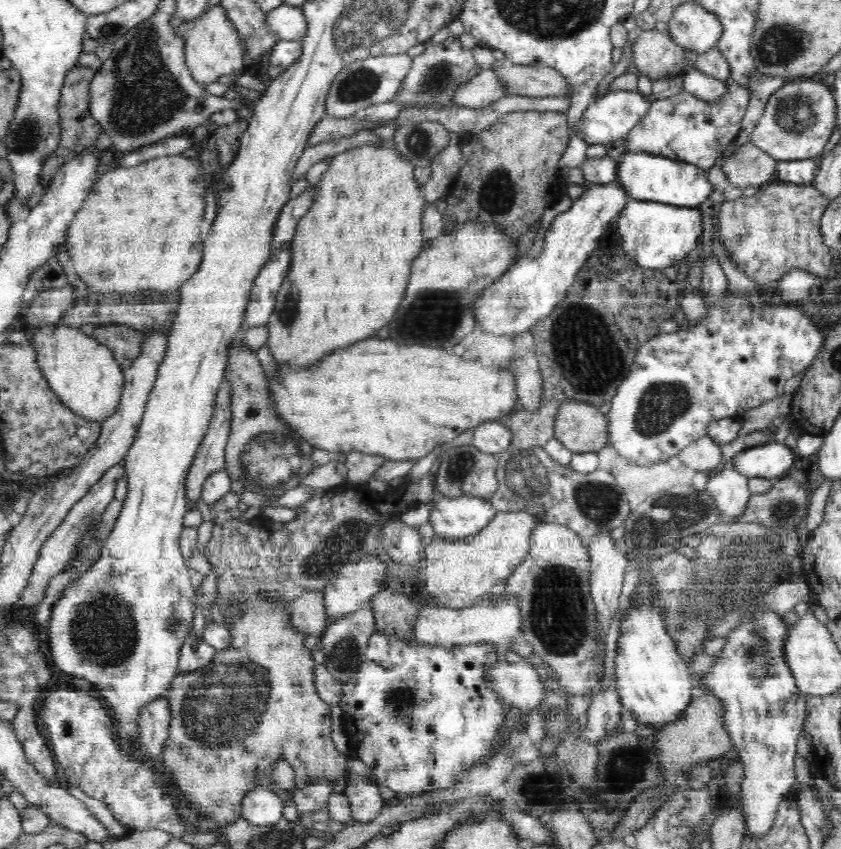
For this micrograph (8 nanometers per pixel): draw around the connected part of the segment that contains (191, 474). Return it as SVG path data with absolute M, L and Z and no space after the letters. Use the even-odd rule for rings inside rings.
M227 380L218 388L208 430L200 442L188 472L185 484L189 510L196 510L195 502L200 500L202 484L208 475L226 466L226 447L231 433L231 390Z

